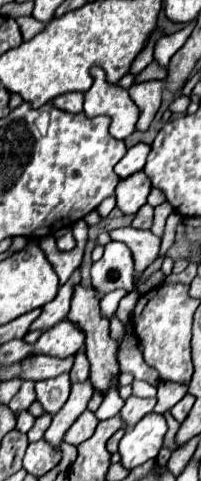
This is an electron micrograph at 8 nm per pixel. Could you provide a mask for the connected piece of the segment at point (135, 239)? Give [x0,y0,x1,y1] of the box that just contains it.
[109,227,161,271]

